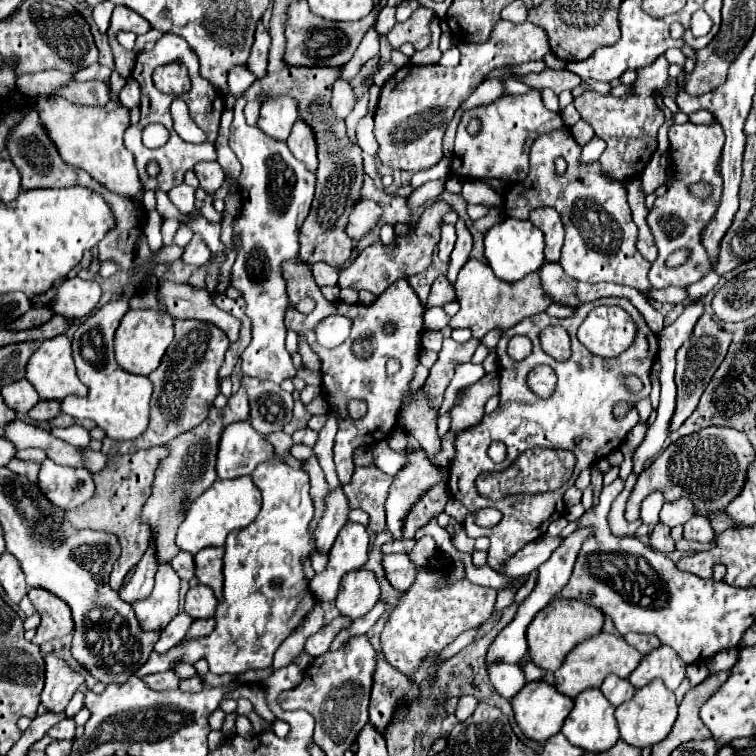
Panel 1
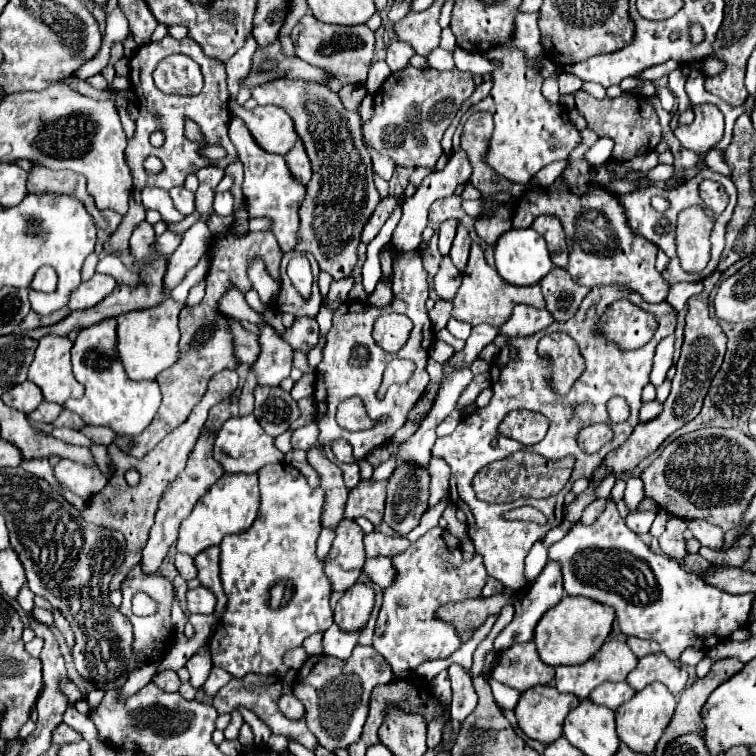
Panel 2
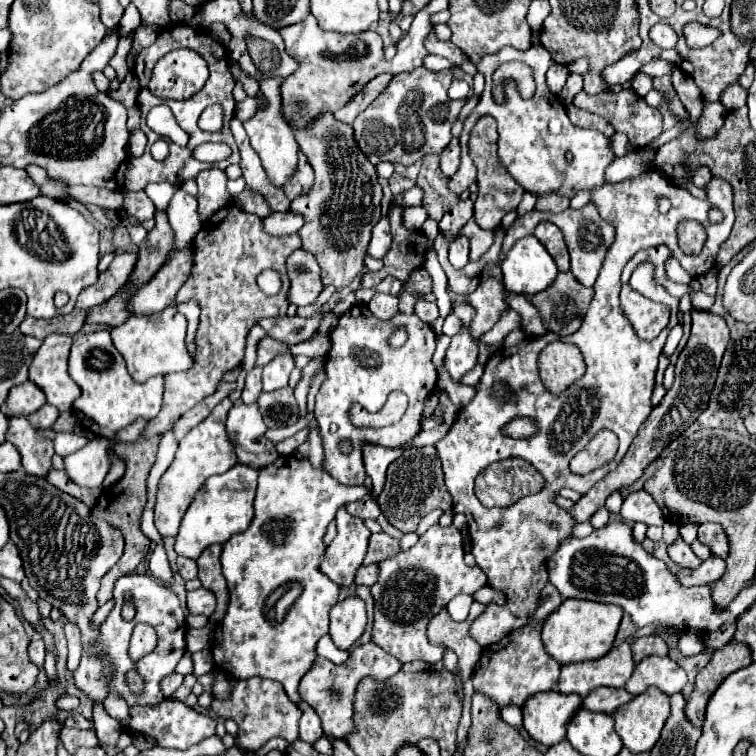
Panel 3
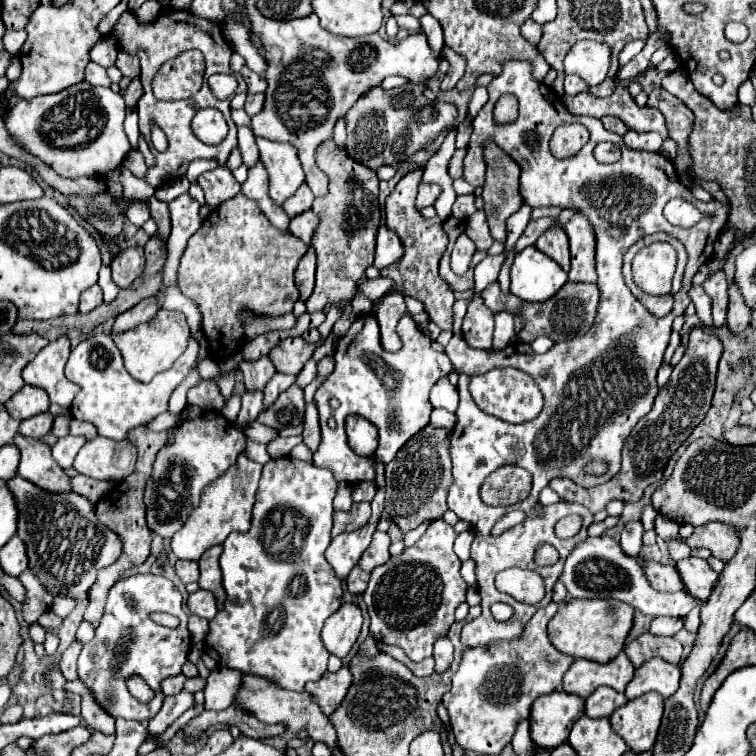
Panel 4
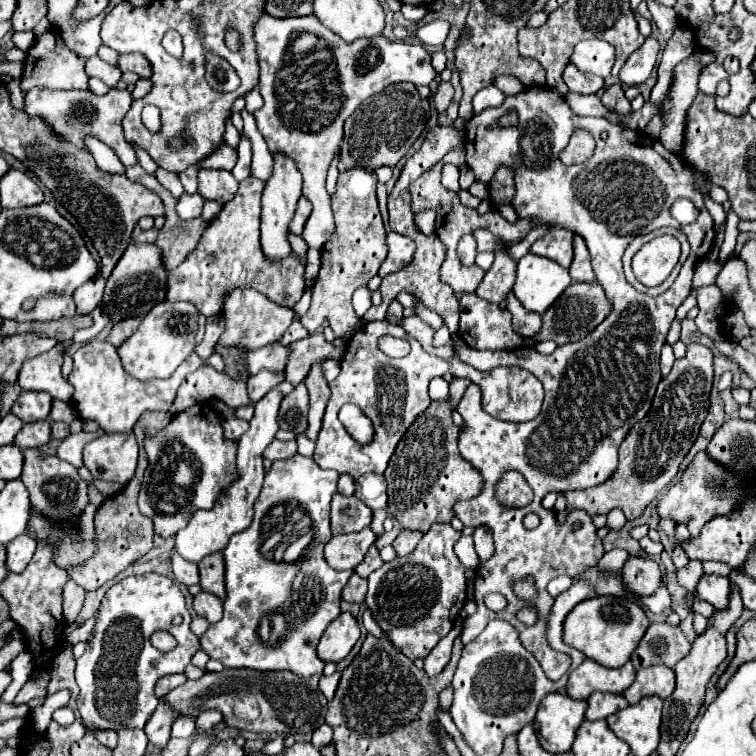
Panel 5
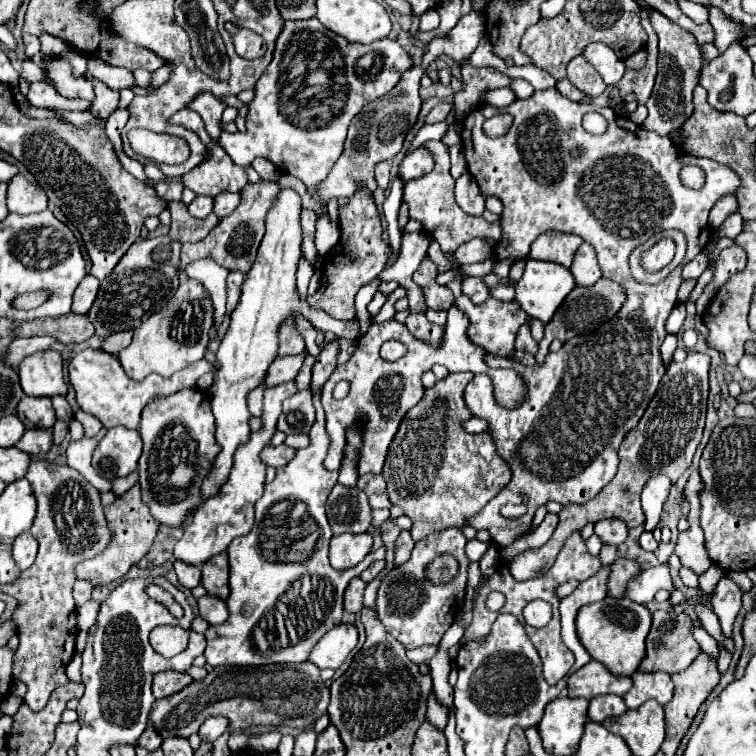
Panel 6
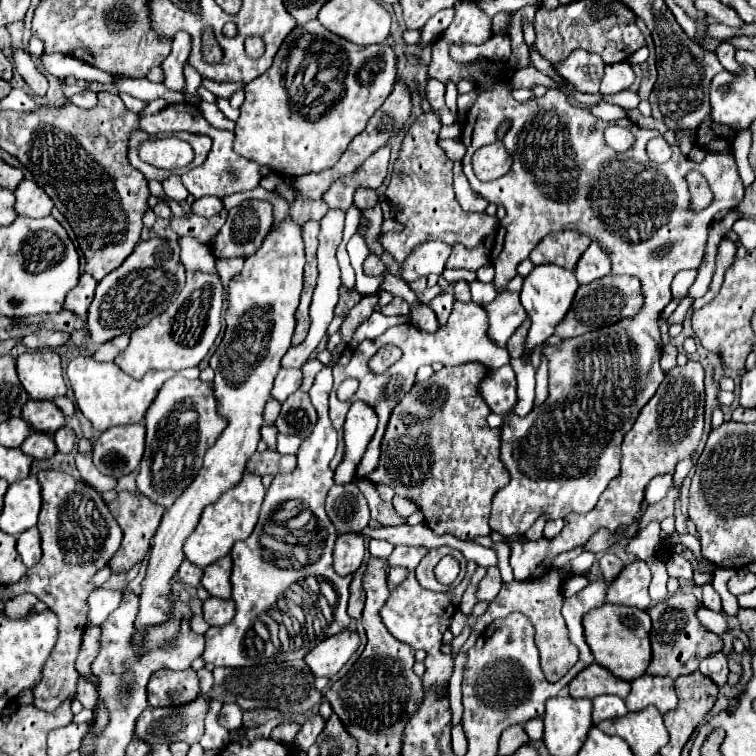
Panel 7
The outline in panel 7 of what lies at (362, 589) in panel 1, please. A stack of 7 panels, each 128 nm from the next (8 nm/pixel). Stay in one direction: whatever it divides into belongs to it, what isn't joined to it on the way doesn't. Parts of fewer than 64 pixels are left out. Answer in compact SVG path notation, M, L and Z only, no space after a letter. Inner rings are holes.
M344 630L336 636L330 636L322 640L314 650L306 654L306 664L314 672L314 676L326 676L332 678L358 650L360 636L356 630Z

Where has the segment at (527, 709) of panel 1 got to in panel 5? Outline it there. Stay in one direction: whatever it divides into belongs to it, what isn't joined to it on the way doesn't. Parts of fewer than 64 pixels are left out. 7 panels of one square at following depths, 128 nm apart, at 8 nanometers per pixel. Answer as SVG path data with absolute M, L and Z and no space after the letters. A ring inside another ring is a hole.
M548 694L538 708L534 728L540 746L552 754L566 752L572 748L574 734L584 720L586 700L572 700L566 694Z

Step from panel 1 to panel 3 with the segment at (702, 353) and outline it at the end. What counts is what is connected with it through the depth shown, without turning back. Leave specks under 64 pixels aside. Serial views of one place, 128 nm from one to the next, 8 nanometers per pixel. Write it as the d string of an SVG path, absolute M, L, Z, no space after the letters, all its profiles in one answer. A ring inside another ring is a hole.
M692 308L692 334L688 344L684 346L684 350L678 356L676 362L676 380L674 386L666 392L666 396L662 398L662 402L652 408L648 420L640 426L640 432L636 436L636 440L630 444L626 456L622 458L622 462L618 464L616 470L608 472L598 484L594 484L568 512L576 522L586 522L598 508L604 506L606 498L620 488L628 488L632 486L640 476L642 470L658 458L658 454L676 438L680 436L688 426L694 424L694 420L704 412L704 408L708 406L708 398L710 392L714 388L714 380L716 380L716 372L722 360L722 354L728 346L728 326L726 320L722 316L712 314L710 310L696 310Z

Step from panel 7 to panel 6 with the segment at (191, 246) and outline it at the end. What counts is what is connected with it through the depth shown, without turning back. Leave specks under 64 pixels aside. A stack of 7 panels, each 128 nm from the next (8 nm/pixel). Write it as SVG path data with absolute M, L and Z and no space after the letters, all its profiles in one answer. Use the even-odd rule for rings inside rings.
M196 260L186 268L188 278L200 280L204 284L204 288L208 290L208 294L212 296L212 304L214 304L214 328L217 329L222 323L226 314L226 276L228 270L218 266L214 260Z

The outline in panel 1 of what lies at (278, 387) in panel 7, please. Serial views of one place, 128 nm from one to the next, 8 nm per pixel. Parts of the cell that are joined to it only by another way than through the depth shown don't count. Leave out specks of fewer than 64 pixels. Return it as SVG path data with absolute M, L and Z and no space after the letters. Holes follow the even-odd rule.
M236 66L228 72L228 86L230 86L230 94L240 96L240 92L244 92L256 78L252 76L252 72L248 72L246 66ZM242 98L236 102L234 122L230 126L230 148L242 164L238 190L240 198L244 198L242 212L232 224L232 230L240 232L240 252L236 252L232 266L232 286L242 292L242 298L246 300L246 316L252 320L252 342L242 354L242 372L282 384L286 378L296 376L292 356L284 346L284 314L290 308L290 300L282 262L300 256L298 230L312 206L316 172L304 168L304 164L292 156L286 142L272 140L270 136L264 136L260 128L248 126L242 114L244 104ZM250 476L236 480L216 480L202 496L192 502L186 520L178 528L176 544L190 554L196 554L208 546L224 546L228 532L248 526L258 516L260 502L260 492Z

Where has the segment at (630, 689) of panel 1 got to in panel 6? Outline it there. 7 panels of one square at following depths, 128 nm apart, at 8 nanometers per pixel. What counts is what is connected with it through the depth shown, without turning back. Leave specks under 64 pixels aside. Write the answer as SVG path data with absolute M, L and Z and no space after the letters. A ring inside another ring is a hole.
M606 694L606 696L596 696L590 700L590 708L588 708L588 718L594 722L602 722L610 716L620 716L624 714L628 708L624 704L624 700L620 696L614 694Z

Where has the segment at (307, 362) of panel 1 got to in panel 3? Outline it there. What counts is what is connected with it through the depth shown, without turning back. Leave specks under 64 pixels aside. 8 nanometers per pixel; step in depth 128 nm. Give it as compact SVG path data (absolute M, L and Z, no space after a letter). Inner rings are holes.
M334 292L332 298L312 318L302 318L302 316L264 318L264 320L260 320L260 326L266 330L268 336L272 336L288 346L294 346L294 344L312 340L318 334L318 328L320 328L324 314L334 312L336 304L338 304L338 292Z

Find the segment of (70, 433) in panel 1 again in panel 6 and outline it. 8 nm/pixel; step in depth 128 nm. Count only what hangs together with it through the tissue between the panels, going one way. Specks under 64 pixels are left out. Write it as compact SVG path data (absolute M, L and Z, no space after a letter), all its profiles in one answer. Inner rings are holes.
M96 434L94 438L82 438L82 440L72 440L68 444L66 450L66 458L68 458L68 466L76 468L92 486L96 486L100 492L108 492L110 490L110 482L106 478L102 478L90 464L92 452L96 448L96 444L100 442L104 434Z

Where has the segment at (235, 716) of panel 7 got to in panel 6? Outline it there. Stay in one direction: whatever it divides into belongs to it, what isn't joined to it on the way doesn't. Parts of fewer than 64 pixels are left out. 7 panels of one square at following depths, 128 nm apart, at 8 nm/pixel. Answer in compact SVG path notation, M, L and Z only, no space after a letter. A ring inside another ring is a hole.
M210 716L202 722L198 736L202 742L214 742L216 738L220 738L224 732L228 730L228 720L222 716Z

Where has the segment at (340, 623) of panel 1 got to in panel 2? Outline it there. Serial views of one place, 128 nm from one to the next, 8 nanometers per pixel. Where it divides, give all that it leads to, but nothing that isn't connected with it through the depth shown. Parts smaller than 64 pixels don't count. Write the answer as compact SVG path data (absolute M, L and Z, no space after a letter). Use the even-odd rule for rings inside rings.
M316 632L312 636L308 636L308 640L304 640L304 650L308 656L318 656L322 654L322 632Z

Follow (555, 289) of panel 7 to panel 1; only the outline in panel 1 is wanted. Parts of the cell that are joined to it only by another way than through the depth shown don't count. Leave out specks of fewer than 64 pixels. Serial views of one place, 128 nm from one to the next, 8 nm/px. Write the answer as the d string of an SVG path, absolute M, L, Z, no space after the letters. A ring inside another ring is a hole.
M504 218L496 226L492 226L484 234L484 246L486 246L486 260L494 274L500 280L516 282L524 278L530 272L536 272L544 264L544 236L542 232L530 222L530 220L516 220L516 218Z

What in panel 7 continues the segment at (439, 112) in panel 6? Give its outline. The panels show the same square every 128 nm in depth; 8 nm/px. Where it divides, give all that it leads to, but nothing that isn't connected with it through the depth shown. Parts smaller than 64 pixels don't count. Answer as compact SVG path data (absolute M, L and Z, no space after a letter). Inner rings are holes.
M426 112L414 120L408 134L404 136L402 150L394 164L392 180L386 190L386 196L398 204L400 216L398 220L406 226L400 234L382 234L382 246L396 258L396 262L404 262L410 250L426 240L442 240L446 244L460 242L468 248L480 244L488 236L492 236L498 228L498 220L482 214L470 214L456 204L452 190L452 162L444 156L444 150L438 144L438 132L442 124L436 112Z

